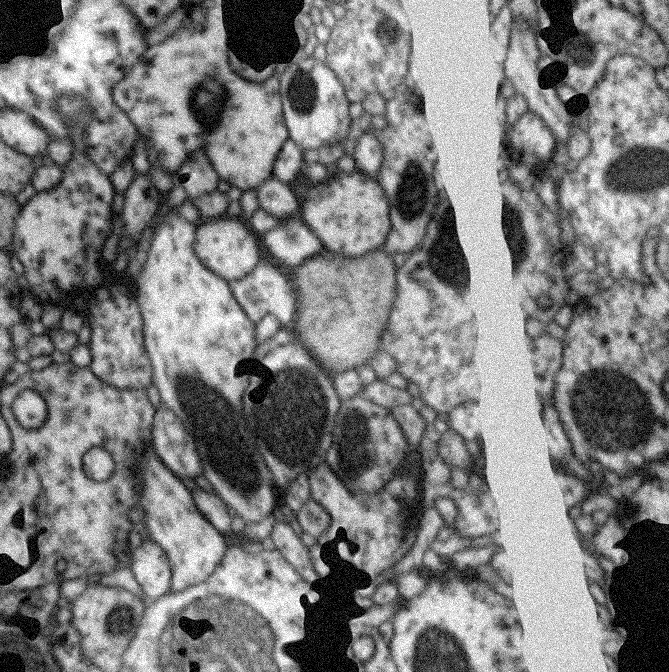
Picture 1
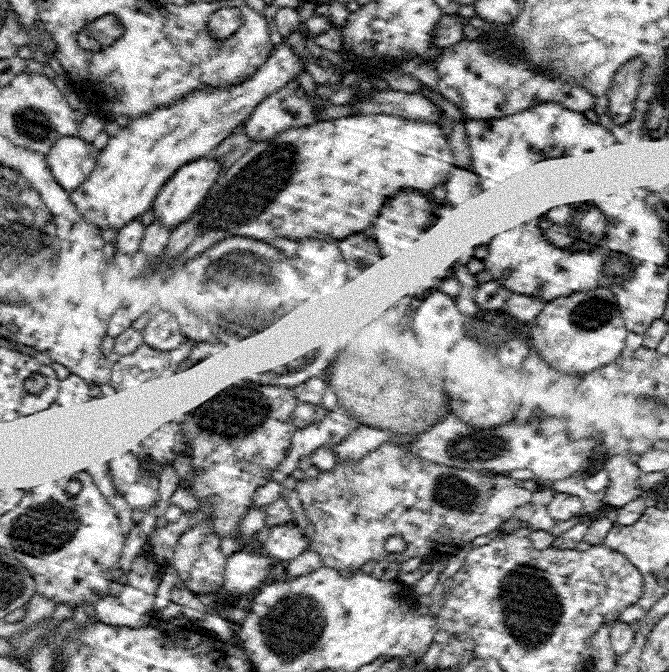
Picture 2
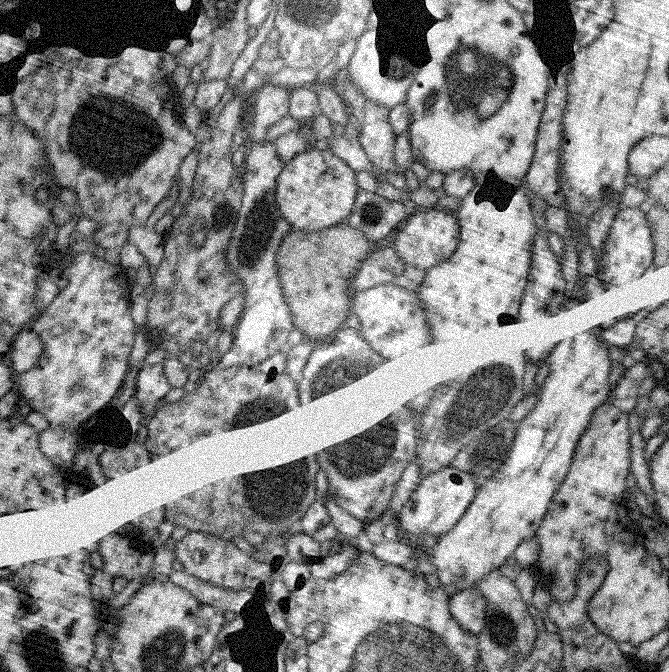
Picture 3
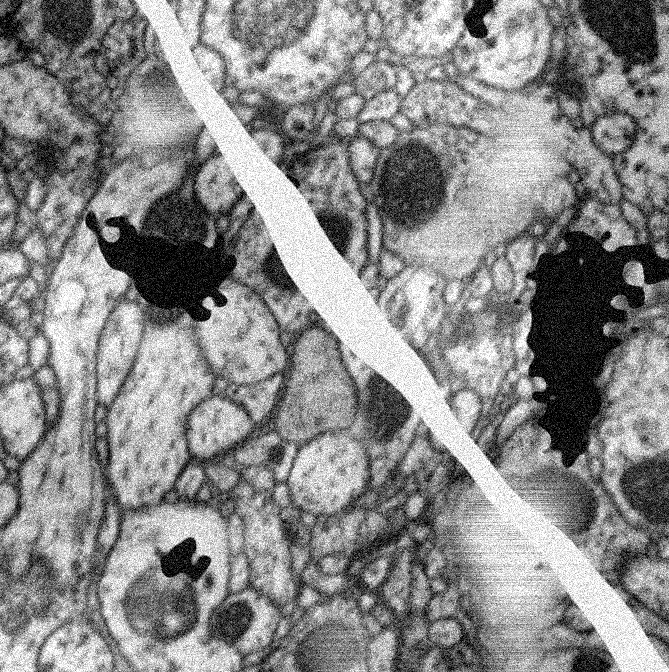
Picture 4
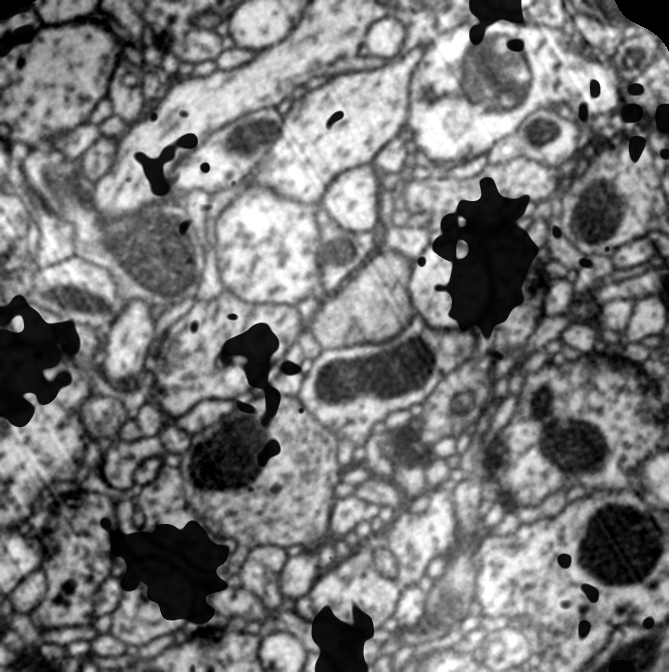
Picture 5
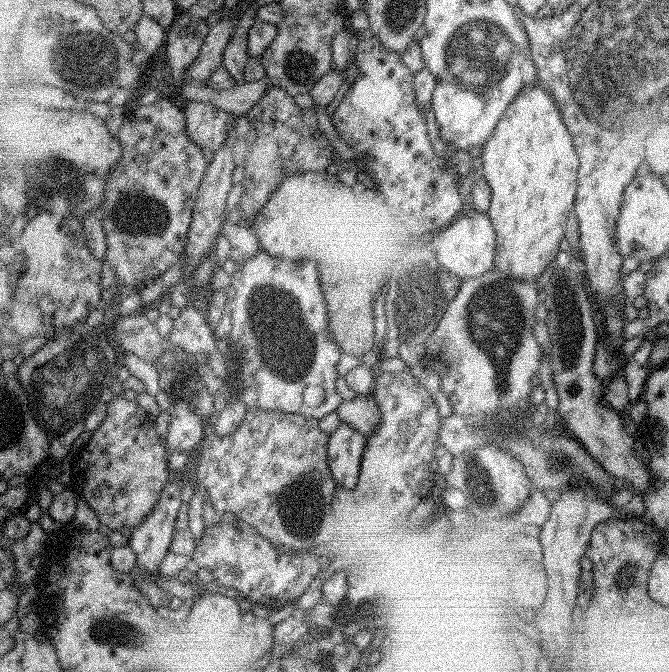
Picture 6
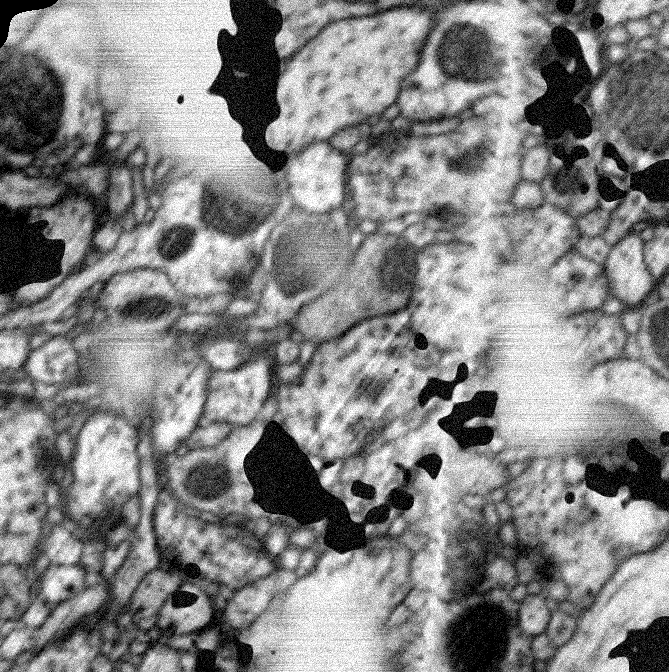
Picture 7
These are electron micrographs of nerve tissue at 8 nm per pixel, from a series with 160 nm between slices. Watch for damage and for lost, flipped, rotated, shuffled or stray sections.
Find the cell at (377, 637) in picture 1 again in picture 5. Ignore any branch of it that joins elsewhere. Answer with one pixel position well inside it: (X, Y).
(80, 544)

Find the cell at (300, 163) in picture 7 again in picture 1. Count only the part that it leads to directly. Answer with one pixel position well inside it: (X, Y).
(228, 248)

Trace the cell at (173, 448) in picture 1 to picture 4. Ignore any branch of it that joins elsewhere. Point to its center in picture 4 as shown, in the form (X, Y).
(218, 184)

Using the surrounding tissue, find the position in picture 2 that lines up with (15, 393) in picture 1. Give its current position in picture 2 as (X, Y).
(240, 11)

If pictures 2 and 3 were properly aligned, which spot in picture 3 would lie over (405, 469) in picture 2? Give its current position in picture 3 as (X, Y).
(228, 265)

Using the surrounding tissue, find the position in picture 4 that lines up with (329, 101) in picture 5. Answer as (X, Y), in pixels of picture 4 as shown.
(112, 443)

